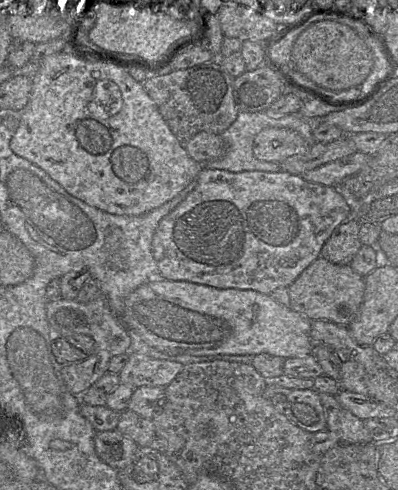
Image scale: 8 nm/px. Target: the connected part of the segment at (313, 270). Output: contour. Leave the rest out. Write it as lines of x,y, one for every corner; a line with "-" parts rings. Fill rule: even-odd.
319,257
287,289
290,297
289,307
309,320
326,320
349,326
363,301
364,277
354,272
349,264
337,265

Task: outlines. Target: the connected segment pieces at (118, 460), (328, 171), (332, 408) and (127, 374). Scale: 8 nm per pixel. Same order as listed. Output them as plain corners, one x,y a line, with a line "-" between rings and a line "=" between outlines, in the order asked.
117,430
96,432
94,446
98,457
116,471
124,469
139,448
=
356,151
338,160
309,170
300,176
306,181
327,186
339,185
341,182
360,171
369,161
370,156
=
319,392
319,397
327,418
326,429
335,432
339,436
340,443
355,444
372,442
363,421
343,408
335,395
=
129,352
128,355
128,362
118,376
120,384
132,388
166,387
185,366
178,361
154,359
136,352

